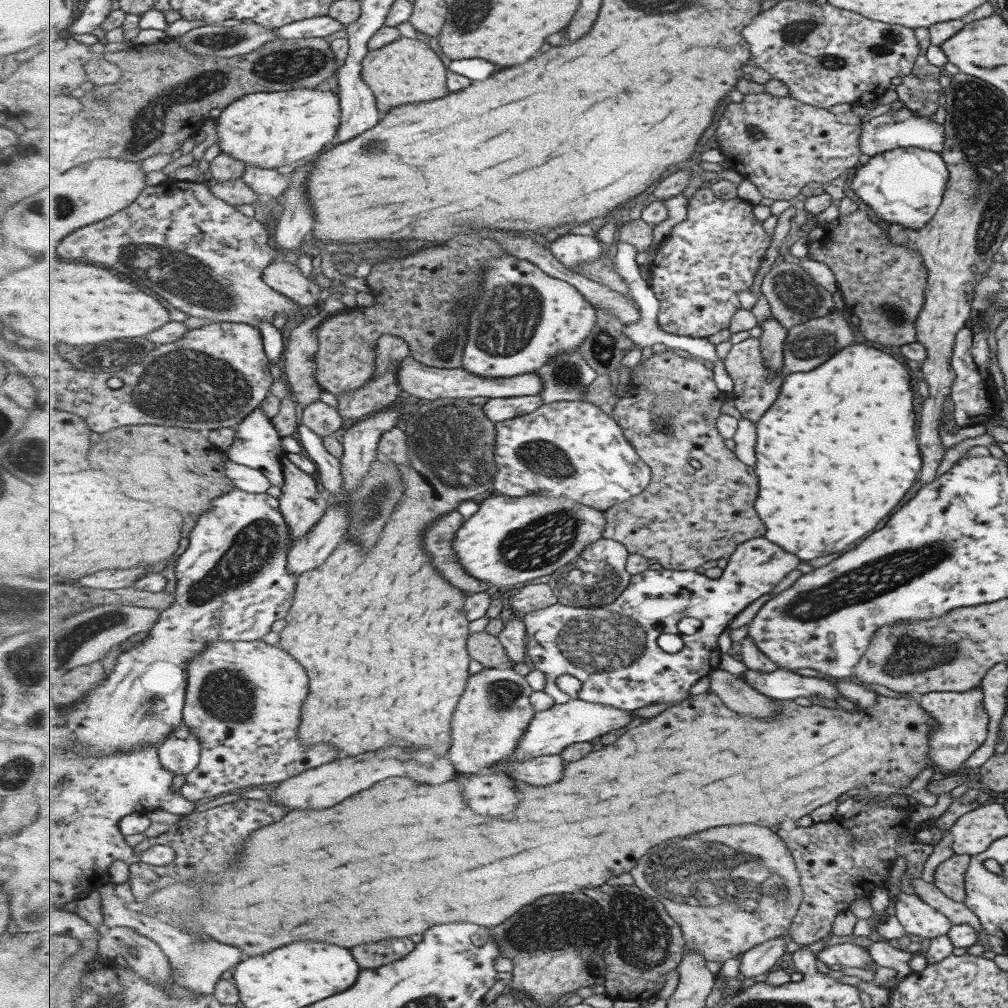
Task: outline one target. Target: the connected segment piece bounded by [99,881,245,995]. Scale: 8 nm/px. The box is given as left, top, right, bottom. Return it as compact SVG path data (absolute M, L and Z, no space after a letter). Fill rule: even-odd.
M106 881L106 885L99 888L101 893L100 912L105 916L105 925L109 928L115 926L126 926L136 929L143 936L159 942L159 946L163 948L163 952L169 956L172 964L172 975L179 985L187 987L195 993L201 995L214 994L215 985L221 979L221 976L231 971L235 964L239 964L243 960L243 950L229 946L229 944L221 944L221 942L201 942L199 938L193 938L185 932L179 930L179 926L167 924L168 921L161 918L150 917L135 909L130 909L123 899L115 894L115 883Z

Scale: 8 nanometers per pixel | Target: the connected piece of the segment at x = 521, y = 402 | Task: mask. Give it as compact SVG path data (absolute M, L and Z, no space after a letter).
M541 395L489 399L483 404L483 411L494 423L530 415L544 405Z

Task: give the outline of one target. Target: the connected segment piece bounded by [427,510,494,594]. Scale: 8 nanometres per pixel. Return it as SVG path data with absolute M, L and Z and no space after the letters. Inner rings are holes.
M458 510L441 516L435 524L431 524L431 530L427 530L429 532L427 534L427 550L431 552L439 572L447 577L451 584L470 594L491 592L494 590L492 584L485 583L469 574L469 571L461 565L461 561L453 549L457 530L463 526L466 519Z

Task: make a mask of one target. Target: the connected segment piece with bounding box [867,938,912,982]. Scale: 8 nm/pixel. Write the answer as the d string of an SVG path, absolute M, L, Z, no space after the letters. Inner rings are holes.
M871 938L867 943L868 956L879 966L886 966L895 970L895 982L901 981L911 973L911 968L907 961L911 959L911 954L893 948L887 940L876 941Z

